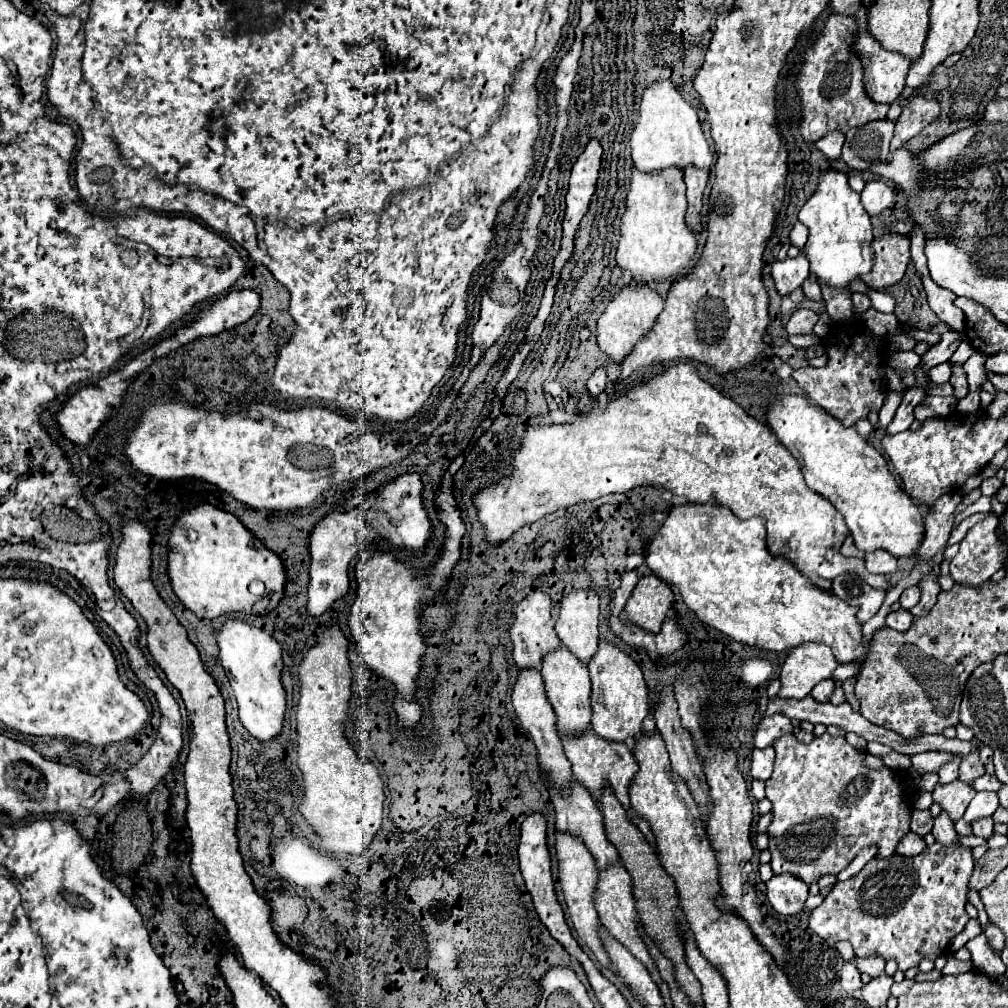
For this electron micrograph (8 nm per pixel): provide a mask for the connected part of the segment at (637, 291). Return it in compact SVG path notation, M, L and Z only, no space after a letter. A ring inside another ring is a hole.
M644 285L622 289L618 295L614 295L614 299L608 303L604 315L598 319L596 339L598 339L600 351L606 353L612 361L622 363L626 359L626 355L632 351L632 345L636 345L644 335L648 335L648 331L652 331L662 309L664 309L664 301L658 297L658 293L654 289L644 287Z

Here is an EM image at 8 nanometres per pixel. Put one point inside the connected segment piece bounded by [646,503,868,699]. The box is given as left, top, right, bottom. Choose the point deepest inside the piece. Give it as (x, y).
(722, 566)

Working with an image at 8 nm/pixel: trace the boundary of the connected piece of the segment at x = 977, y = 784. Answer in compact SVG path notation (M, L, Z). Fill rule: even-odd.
M982 775L976 781L972 781L972 787L976 791L1000 791L1002 783L996 779L996 775Z

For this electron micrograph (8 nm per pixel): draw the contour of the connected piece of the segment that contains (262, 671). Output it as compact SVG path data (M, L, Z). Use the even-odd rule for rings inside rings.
M230 619L218 631L220 663L228 673L230 685L234 689L240 723L258 741L276 739L284 727L286 715L286 691L282 685L282 647L266 631L252 627L244 621Z

